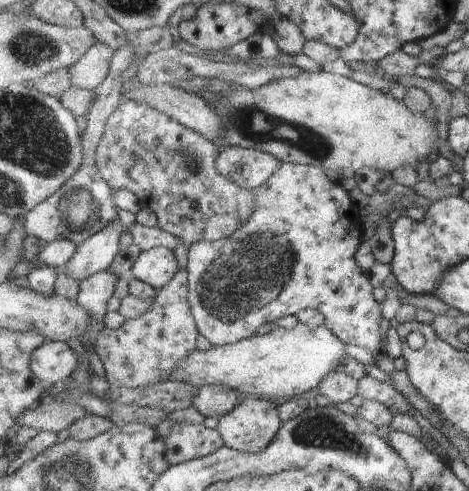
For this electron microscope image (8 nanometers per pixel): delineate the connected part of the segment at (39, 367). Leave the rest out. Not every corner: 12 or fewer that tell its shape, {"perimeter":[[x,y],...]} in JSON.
{"perimeter":[[47,341],[32,355],[33,373],[49,386],[79,364],[67,341]]}

